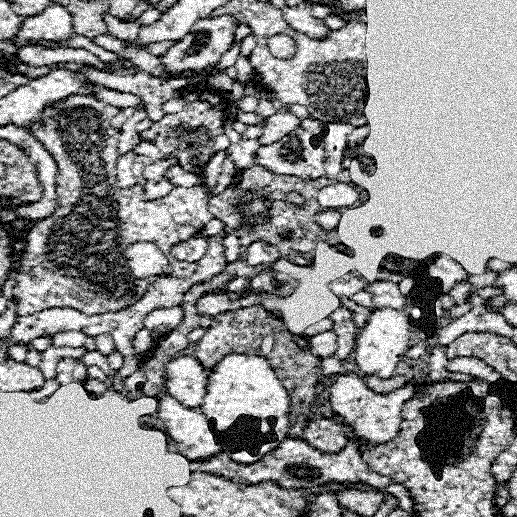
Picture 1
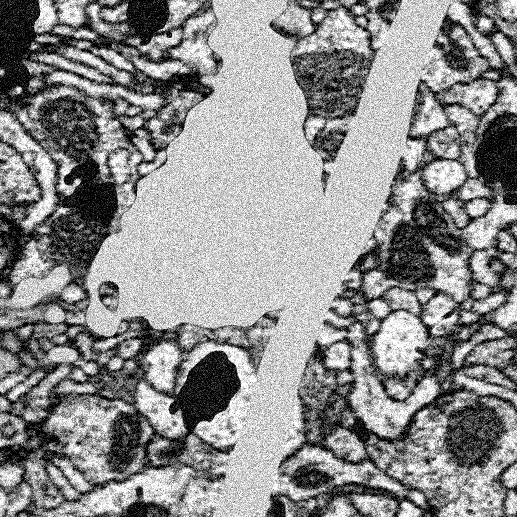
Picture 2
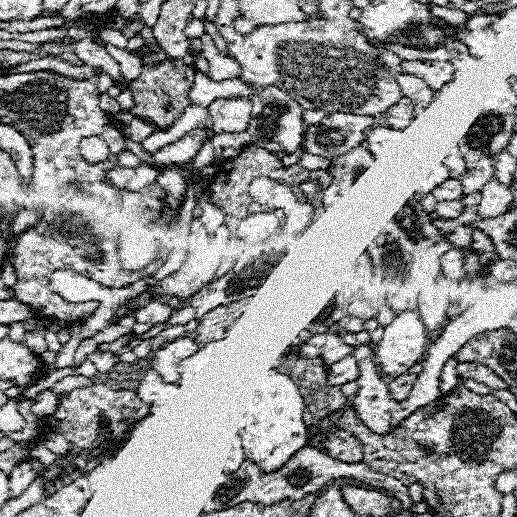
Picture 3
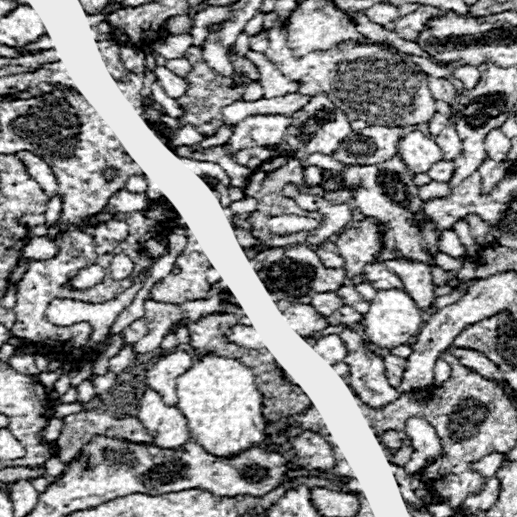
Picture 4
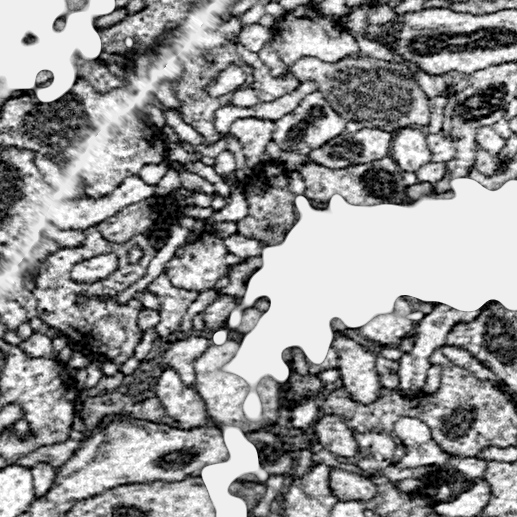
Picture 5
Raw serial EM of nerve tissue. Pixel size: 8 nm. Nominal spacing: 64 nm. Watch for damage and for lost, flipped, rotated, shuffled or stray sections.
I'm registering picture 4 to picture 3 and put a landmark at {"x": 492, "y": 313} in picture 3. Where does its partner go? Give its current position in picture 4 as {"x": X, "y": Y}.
{"x": 490, "y": 303}

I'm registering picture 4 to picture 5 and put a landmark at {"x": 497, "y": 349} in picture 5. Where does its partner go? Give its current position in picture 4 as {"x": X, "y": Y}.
{"x": 503, "y": 348}

